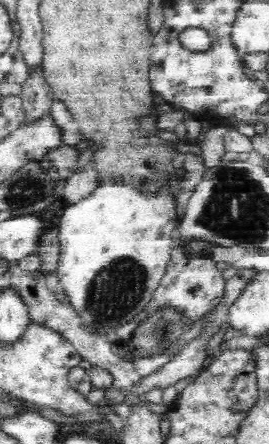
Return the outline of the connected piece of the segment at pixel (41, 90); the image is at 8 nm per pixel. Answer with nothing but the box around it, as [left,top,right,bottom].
[20,64,55,122]

